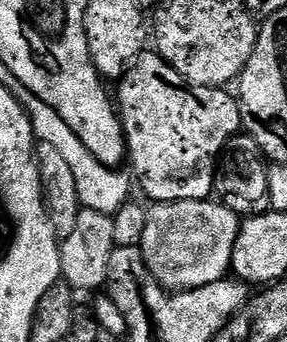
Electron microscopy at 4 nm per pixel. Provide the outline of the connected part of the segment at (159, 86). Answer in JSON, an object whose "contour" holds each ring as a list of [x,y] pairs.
{"contour":[[[146,51],[129,66],[129,70],[125,72],[124,77],[120,78],[121,85],[115,89],[115,105],[119,110],[121,118],[121,125],[125,129],[125,144],[127,146],[127,157],[131,162],[133,161],[132,172],[138,177],[141,176],[141,189],[150,198],[153,203],[160,203],[162,201],[208,201],[215,193],[215,162],[220,158],[221,154],[225,152],[225,144],[231,138],[238,136],[242,132],[243,122],[241,119],[241,107],[236,96],[233,97],[224,88],[212,89],[211,87],[203,87],[202,85],[192,85],[187,79],[183,79],[183,75],[179,75],[179,71],[175,71],[175,67],[171,67],[161,58],[160,53],[156,51]]]}

